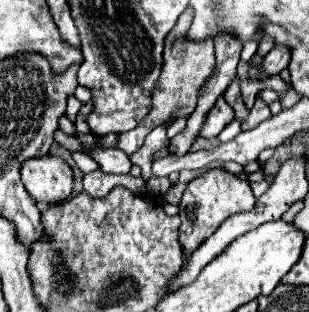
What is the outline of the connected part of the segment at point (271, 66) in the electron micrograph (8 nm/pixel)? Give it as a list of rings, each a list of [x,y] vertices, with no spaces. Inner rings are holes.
[[[276,45],[262,61],[262,69],[266,75],[278,75],[290,63],[290,51],[284,45]]]

